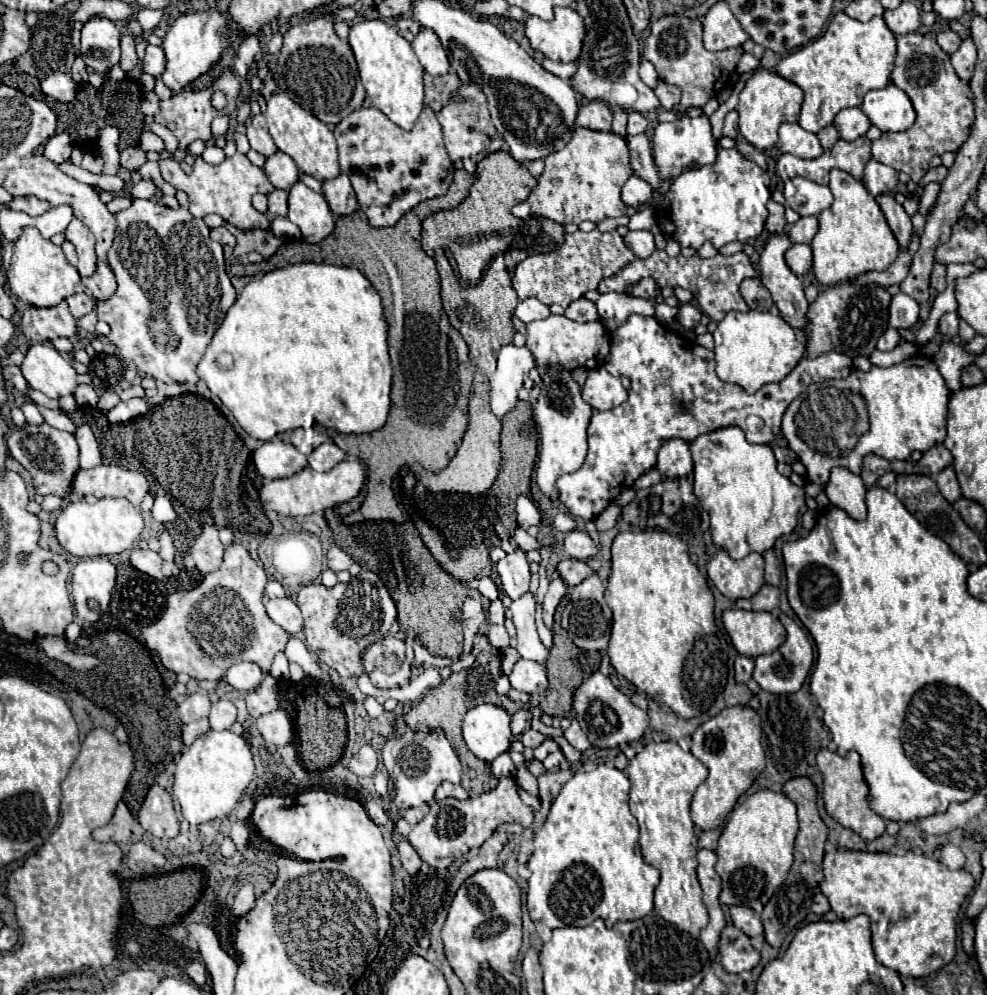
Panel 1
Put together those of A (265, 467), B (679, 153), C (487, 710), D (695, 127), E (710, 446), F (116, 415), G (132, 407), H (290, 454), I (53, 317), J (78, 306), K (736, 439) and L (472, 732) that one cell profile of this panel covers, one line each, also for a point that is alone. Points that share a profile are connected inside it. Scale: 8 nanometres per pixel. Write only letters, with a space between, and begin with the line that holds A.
A H
B D
C L
E K
F G
I
J

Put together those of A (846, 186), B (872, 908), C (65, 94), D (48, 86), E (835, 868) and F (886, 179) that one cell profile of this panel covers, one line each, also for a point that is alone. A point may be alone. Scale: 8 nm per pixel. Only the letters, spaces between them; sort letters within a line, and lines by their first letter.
A
B E
C D
F

